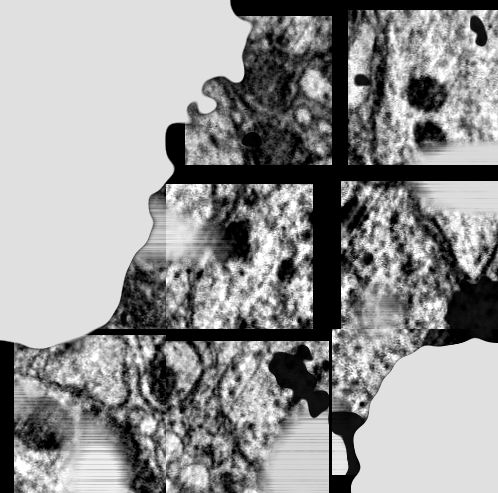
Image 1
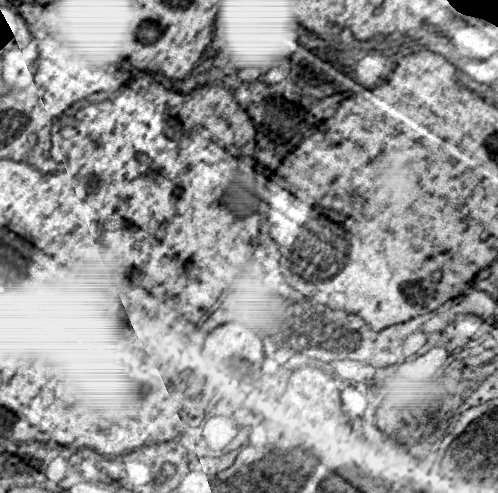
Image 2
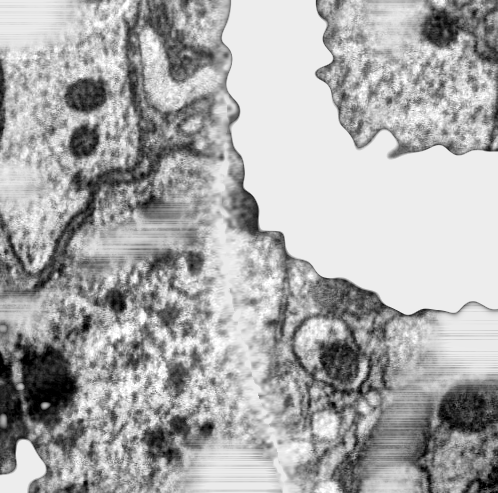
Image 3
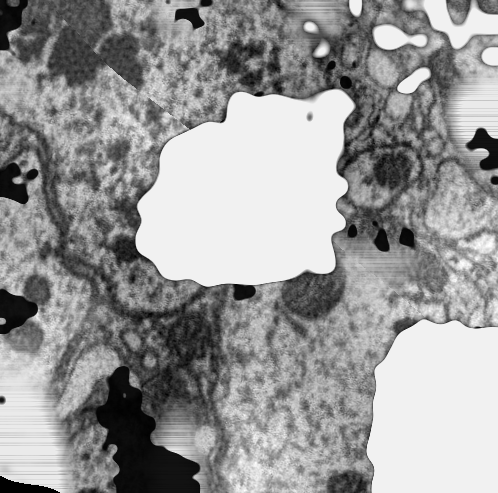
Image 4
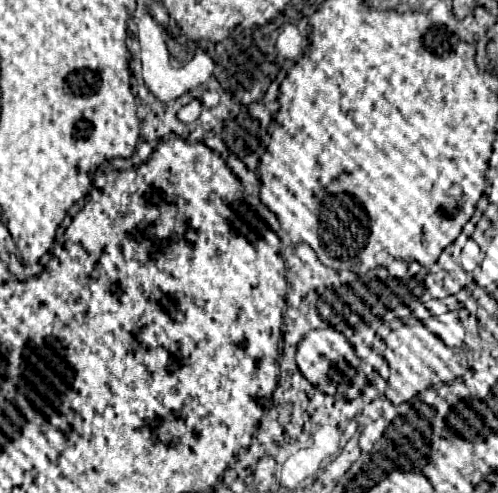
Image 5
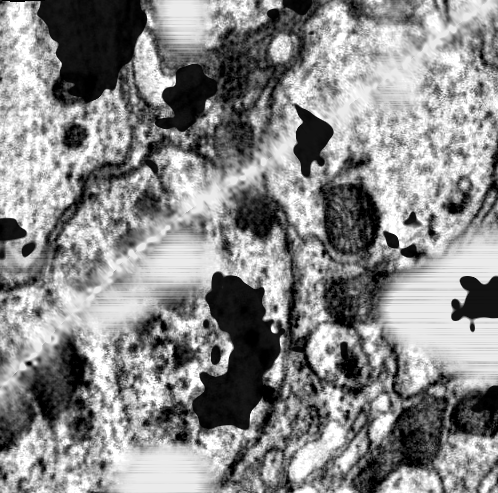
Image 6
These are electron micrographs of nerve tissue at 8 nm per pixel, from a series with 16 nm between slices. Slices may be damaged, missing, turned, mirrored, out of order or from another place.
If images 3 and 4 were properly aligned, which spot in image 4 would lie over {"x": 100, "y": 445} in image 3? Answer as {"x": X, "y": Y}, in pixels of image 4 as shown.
{"x": 182, "y": 36}

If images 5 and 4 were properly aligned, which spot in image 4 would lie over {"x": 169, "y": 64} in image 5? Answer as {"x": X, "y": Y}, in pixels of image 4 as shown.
{"x": 98, "y": 380}

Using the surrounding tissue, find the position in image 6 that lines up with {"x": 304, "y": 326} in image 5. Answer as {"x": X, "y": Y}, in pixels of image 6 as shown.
{"x": 312, "y": 319}

